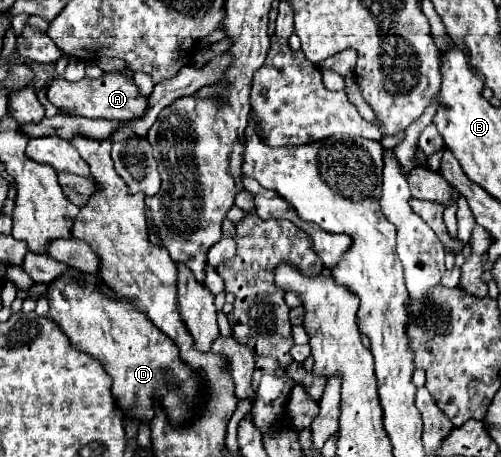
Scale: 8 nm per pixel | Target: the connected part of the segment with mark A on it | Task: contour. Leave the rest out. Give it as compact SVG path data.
M110 72L102 74L96 80L82 78L80 82L68 82L64 78L54 80L52 86L48 88L48 100L60 108L68 110L70 114L84 116L84 118L106 118L106 120L116 120L116 122L132 122L144 116L148 110L148 96L142 96L140 90L136 88L132 78L126 78L120 72Z

